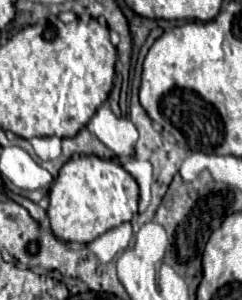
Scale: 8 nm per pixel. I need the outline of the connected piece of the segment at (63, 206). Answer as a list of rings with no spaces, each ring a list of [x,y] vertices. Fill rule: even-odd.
[[[74,156],[62,166],[50,190],[50,228],[56,238],[88,244],[104,232],[130,222],[138,212],[138,198],[138,182],[118,162],[98,156]]]

